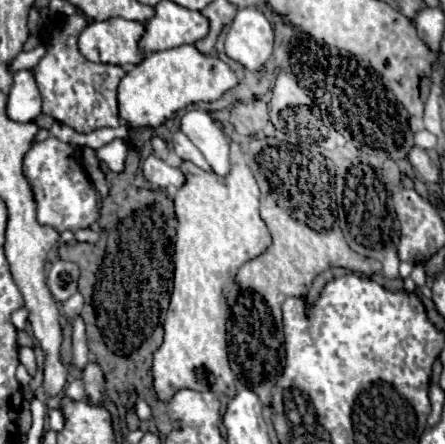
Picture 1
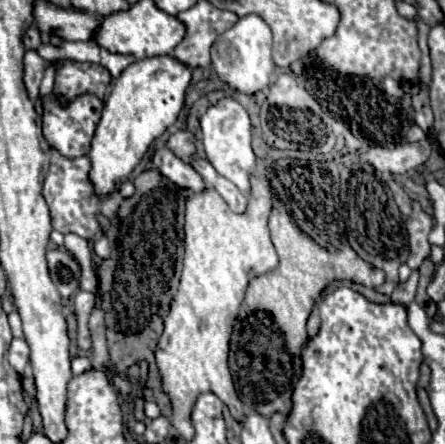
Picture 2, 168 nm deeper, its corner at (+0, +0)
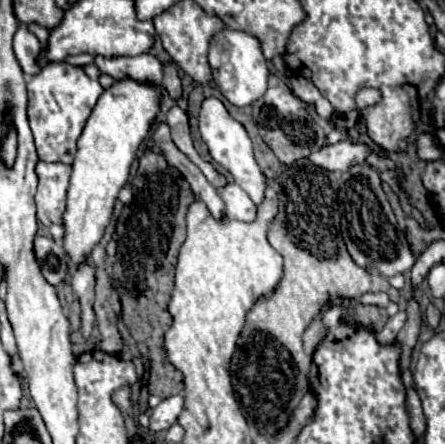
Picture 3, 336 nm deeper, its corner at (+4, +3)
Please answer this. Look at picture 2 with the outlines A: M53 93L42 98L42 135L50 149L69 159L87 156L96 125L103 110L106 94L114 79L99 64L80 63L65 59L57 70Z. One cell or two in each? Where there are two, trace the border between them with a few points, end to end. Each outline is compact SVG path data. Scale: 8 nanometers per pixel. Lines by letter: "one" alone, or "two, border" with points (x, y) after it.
A: two, border (53, 92), (59, 102), (87, 92), (96, 94), (103, 101)

